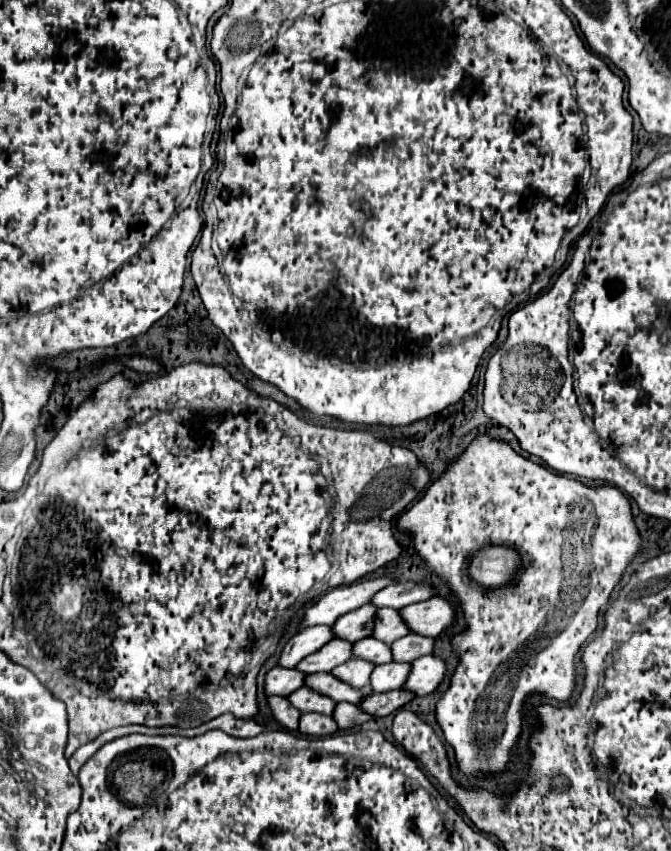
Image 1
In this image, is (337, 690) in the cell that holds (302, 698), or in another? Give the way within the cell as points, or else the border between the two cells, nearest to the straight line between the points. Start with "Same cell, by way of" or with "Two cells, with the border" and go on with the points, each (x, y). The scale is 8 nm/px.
Two cells, with the border (304, 686), (308, 687), (311, 691), (316, 691), (332, 699), (336, 704)

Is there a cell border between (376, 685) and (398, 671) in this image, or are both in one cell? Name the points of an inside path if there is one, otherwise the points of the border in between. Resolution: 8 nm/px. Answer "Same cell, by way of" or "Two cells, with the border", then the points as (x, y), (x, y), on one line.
Same cell, by way of (387, 680)

